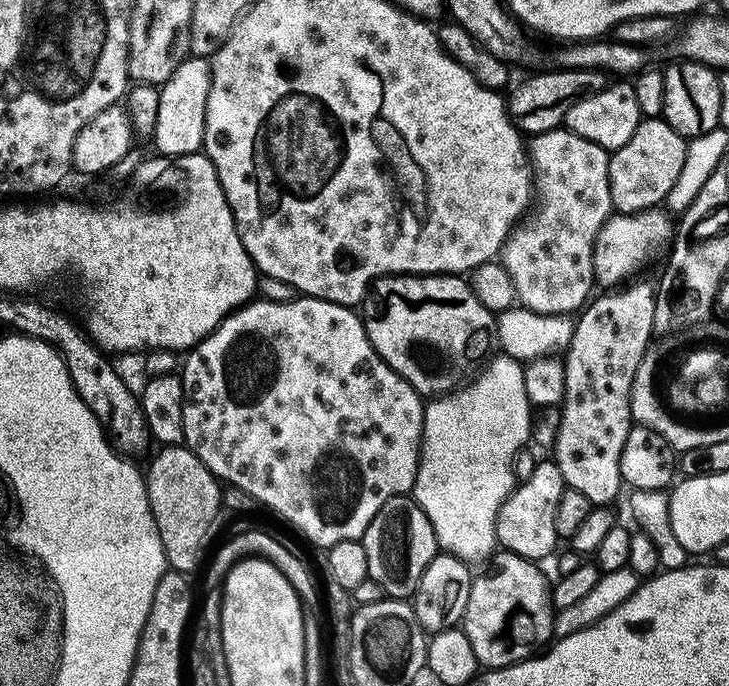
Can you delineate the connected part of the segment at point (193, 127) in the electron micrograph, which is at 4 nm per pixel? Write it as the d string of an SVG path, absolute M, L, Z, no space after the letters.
M187 58L171 69L169 78L160 88L158 126L154 145L161 157L179 158L195 156L204 152L206 138L206 112L210 106L212 86L212 60L208 58Z

